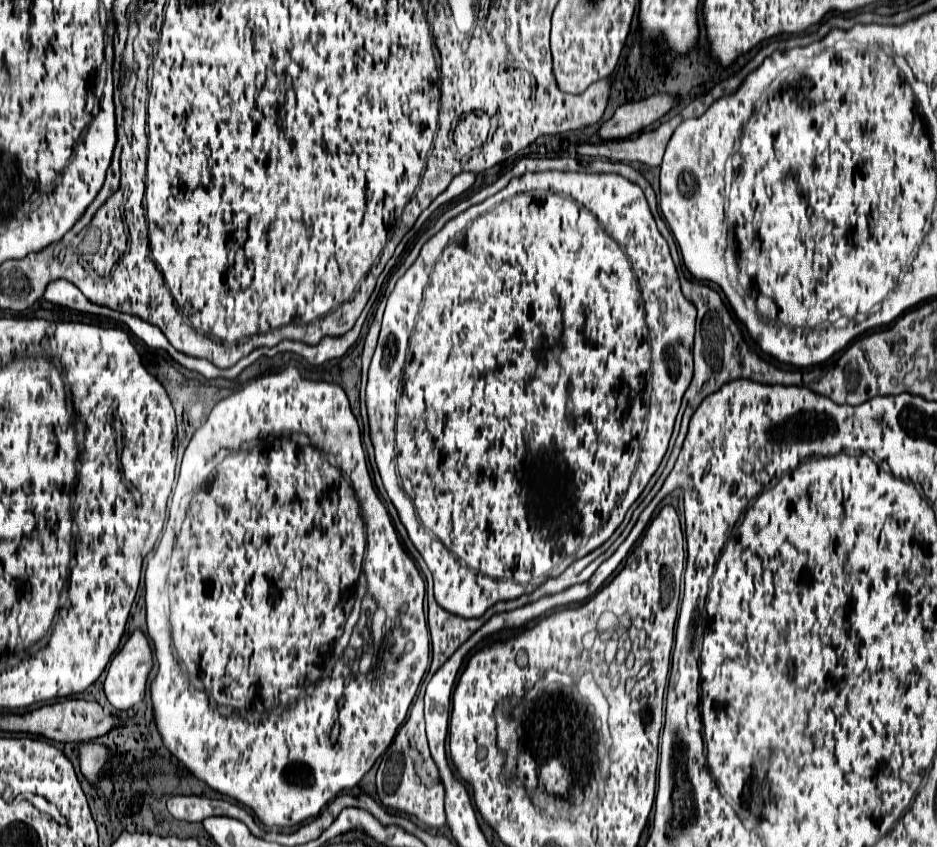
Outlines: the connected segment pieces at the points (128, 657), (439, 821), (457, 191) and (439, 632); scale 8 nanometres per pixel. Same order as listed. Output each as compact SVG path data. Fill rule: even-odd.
M135 629L131 633L131 637L127 639L127 643L123 645L123 649L113 657L113 661L109 665L109 671L107 671L105 687L103 687L109 703L117 711L127 711L133 705L143 701L145 691L147 691L147 677L149 677L151 667L153 667L153 651L151 651L149 637L141 629Z
M421 697L413 703L409 719L399 727L393 743L381 757L377 769L377 797L385 807L413 815L429 827L445 825L445 787L439 769L429 753Z
M459 173L459 175L451 181L451 185L435 199L435 203L433 203L431 207L437 209L437 207L441 207L443 203L449 203L451 199L460 197L473 185L473 181L475 181L475 175L473 175L473 173Z
M429 603L429 631L433 639L433 663L441 667L479 627L481 619L455 619L437 603Z

